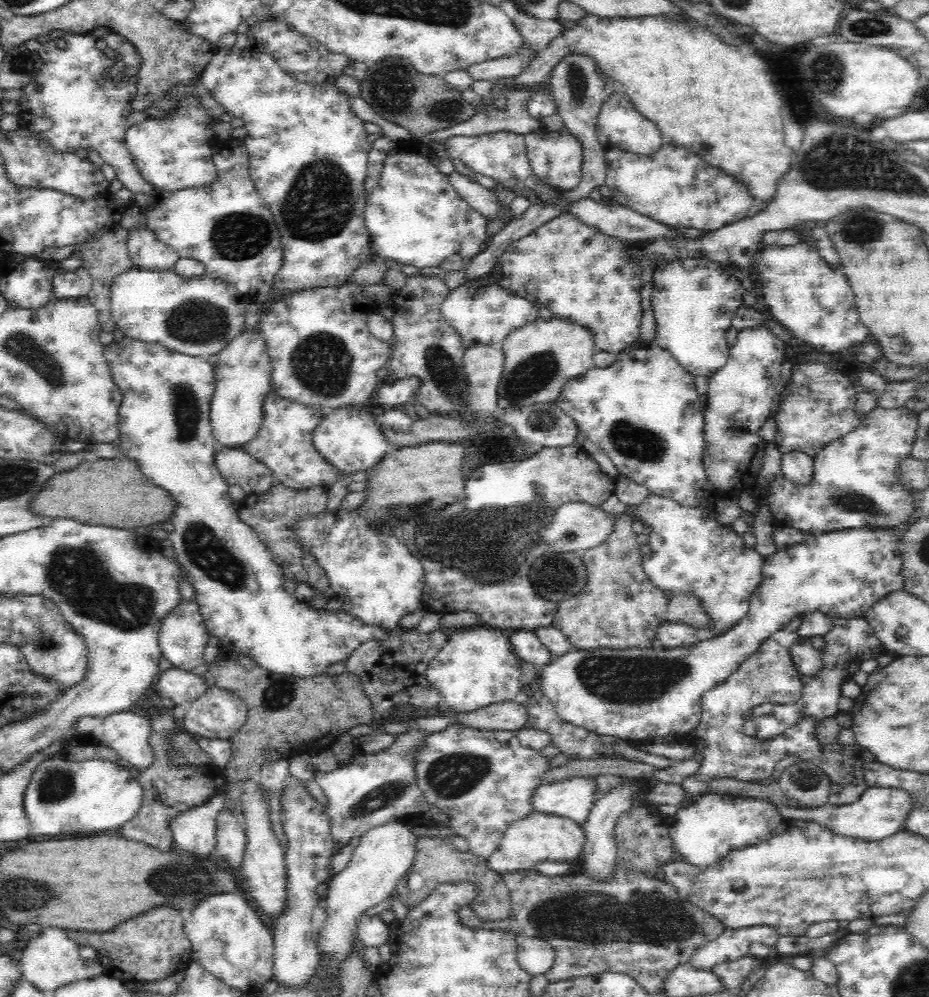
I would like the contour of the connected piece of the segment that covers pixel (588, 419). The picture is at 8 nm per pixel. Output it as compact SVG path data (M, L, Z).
M652 340L652 342L648 343L648 346L644 349L630 352L628 354L620 352L615 362L606 368L591 368L588 372L573 378L570 382L566 382L566 384L562 386L562 390L560 390L560 394L555 403L568 416L571 416L575 420L580 433L584 434L594 446L603 450L606 456L608 456L616 468L618 468L621 476L630 479L638 486L645 486L645 489L652 495L670 498L674 502L680 503L682 506L687 506L688 508L708 509L712 508L717 499L726 497L730 493L714 485L714 483L710 481L708 471L706 471L709 450L708 441L706 441L706 437L704 437L704 404L698 400L698 397L699 394L696 390L695 378L691 374L688 374L687 370L680 367L678 362L676 362L667 351L660 349Z

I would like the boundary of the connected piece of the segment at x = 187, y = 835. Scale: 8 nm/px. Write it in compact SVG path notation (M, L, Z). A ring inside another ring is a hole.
M214 795L203 806L176 818L171 825L174 850L198 855L207 860L215 854L217 846L217 817L224 809L224 796Z

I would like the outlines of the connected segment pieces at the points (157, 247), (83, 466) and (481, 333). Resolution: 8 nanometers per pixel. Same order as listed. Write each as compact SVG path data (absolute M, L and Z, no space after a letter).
M147 227L130 229L127 253L134 269L151 271L174 270L179 256L156 237Z
M123 458L82 461L76 467L54 473L29 502L29 511L36 516L69 518L88 522L90 526L119 527L130 531L165 522L174 514L173 510L173 499L169 494L148 482L140 474L138 463Z
M492 277L473 278L450 289L439 306L440 317L452 327L464 349L476 346L500 346L514 330L541 320L539 307L528 300L508 294Z

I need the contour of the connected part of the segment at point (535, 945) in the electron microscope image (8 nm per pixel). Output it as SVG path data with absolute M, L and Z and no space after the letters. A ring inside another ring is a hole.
M516 937L517 961L520 968L530 976L544 974L555 961L554 948L538 938Z

